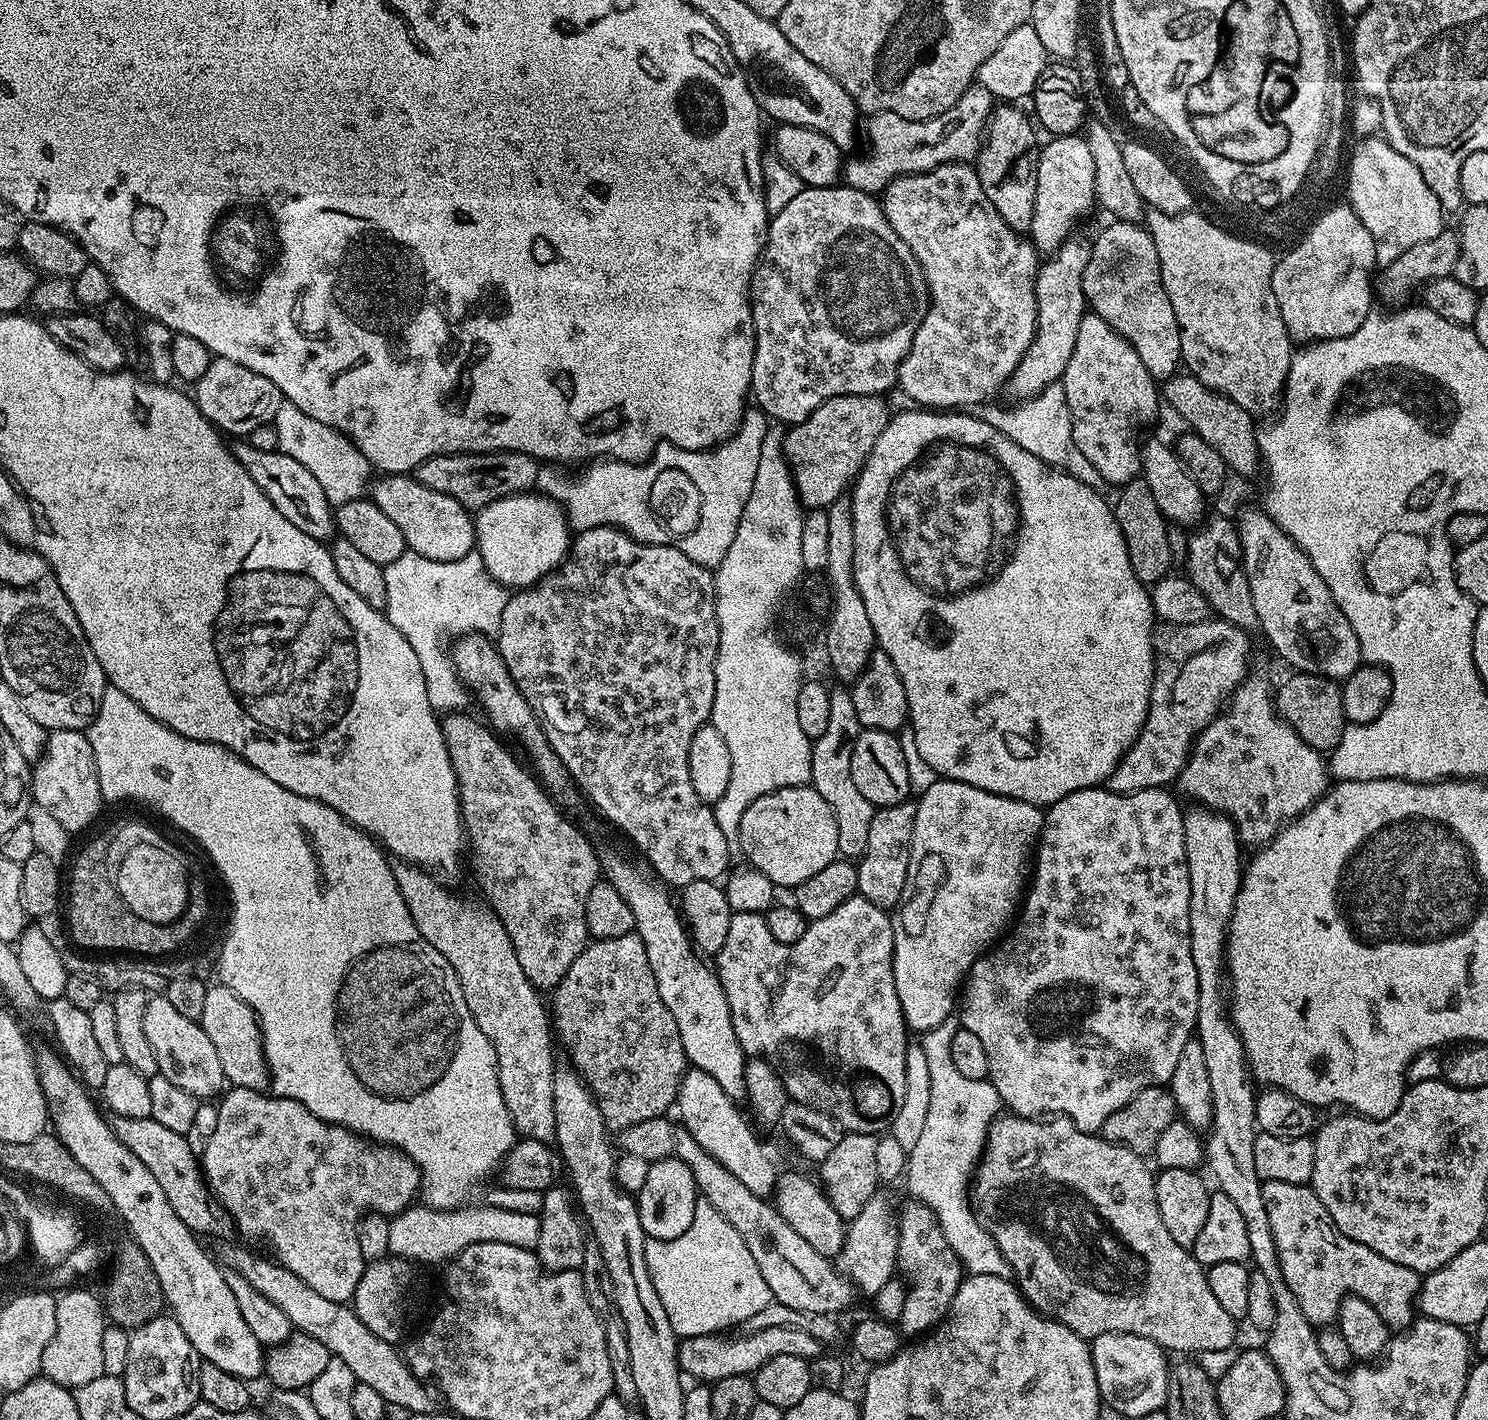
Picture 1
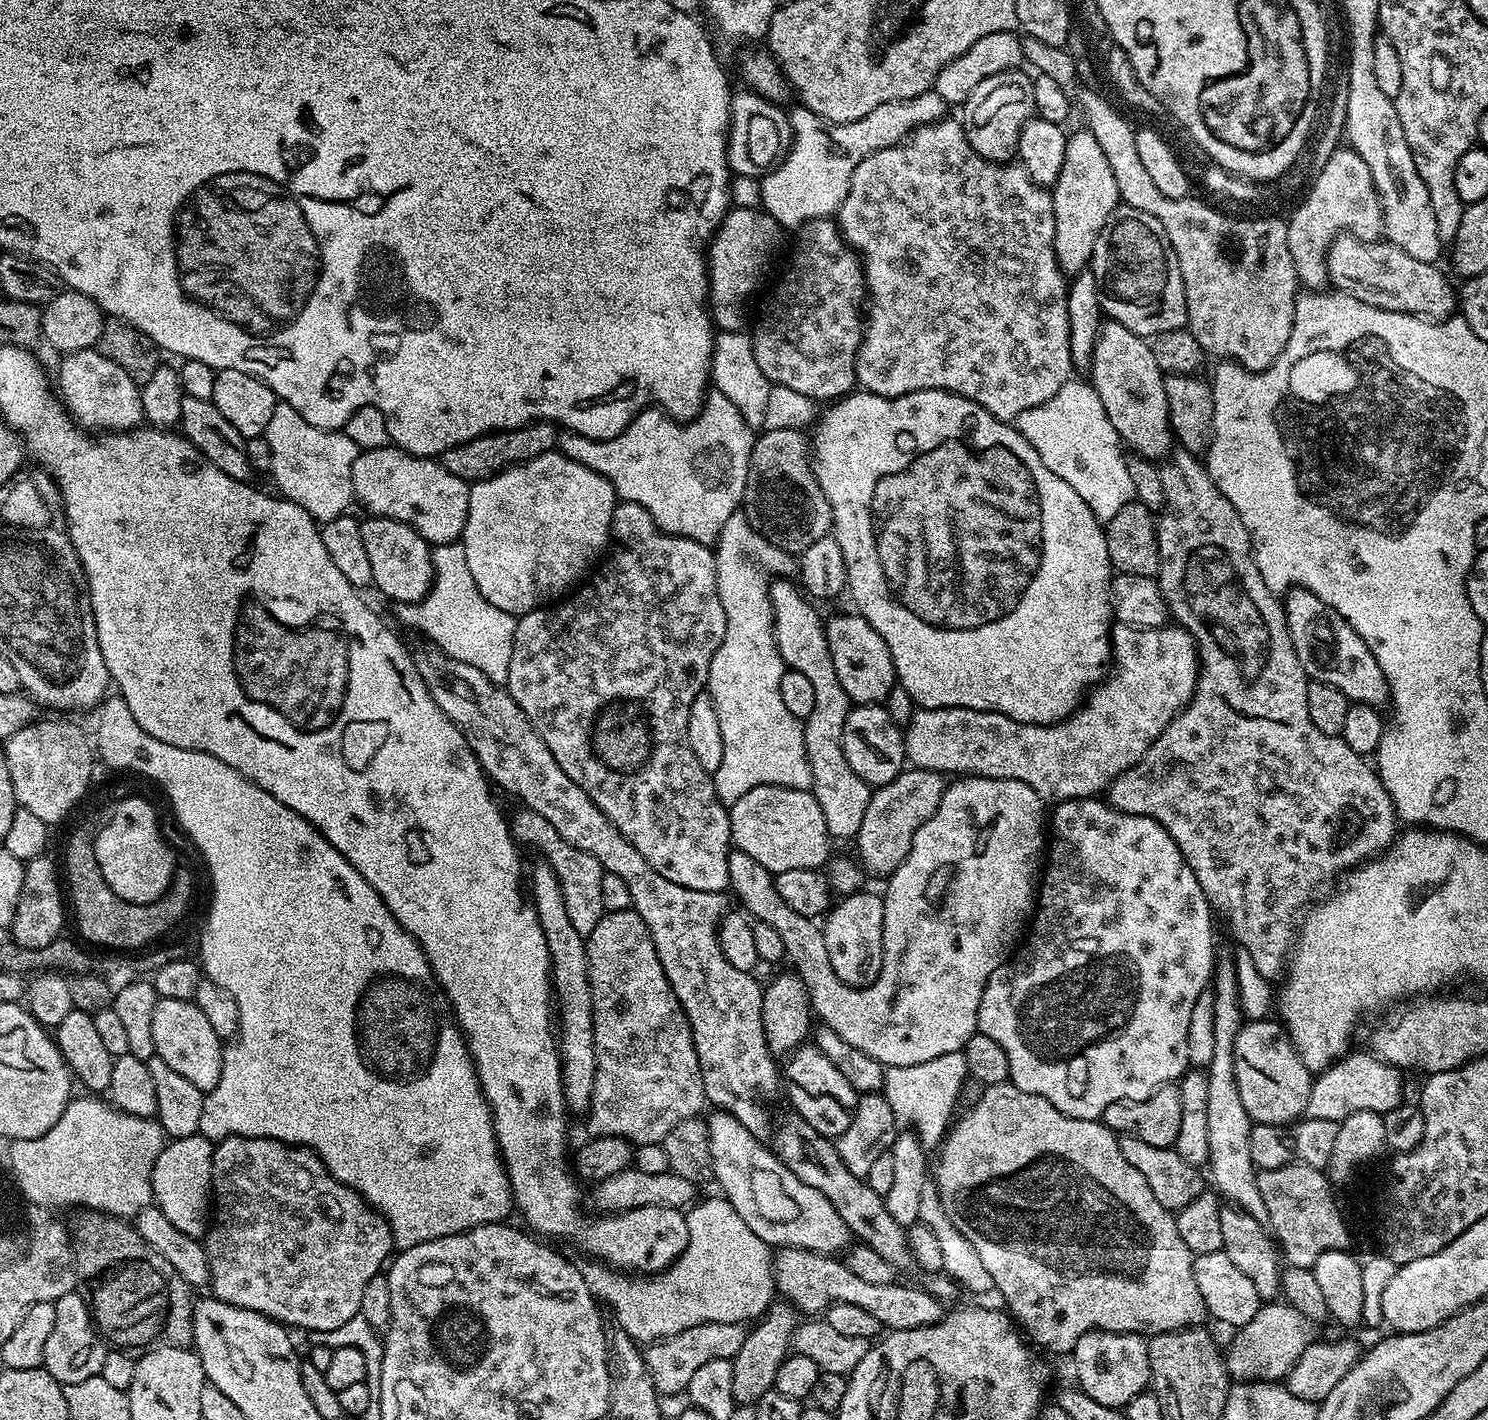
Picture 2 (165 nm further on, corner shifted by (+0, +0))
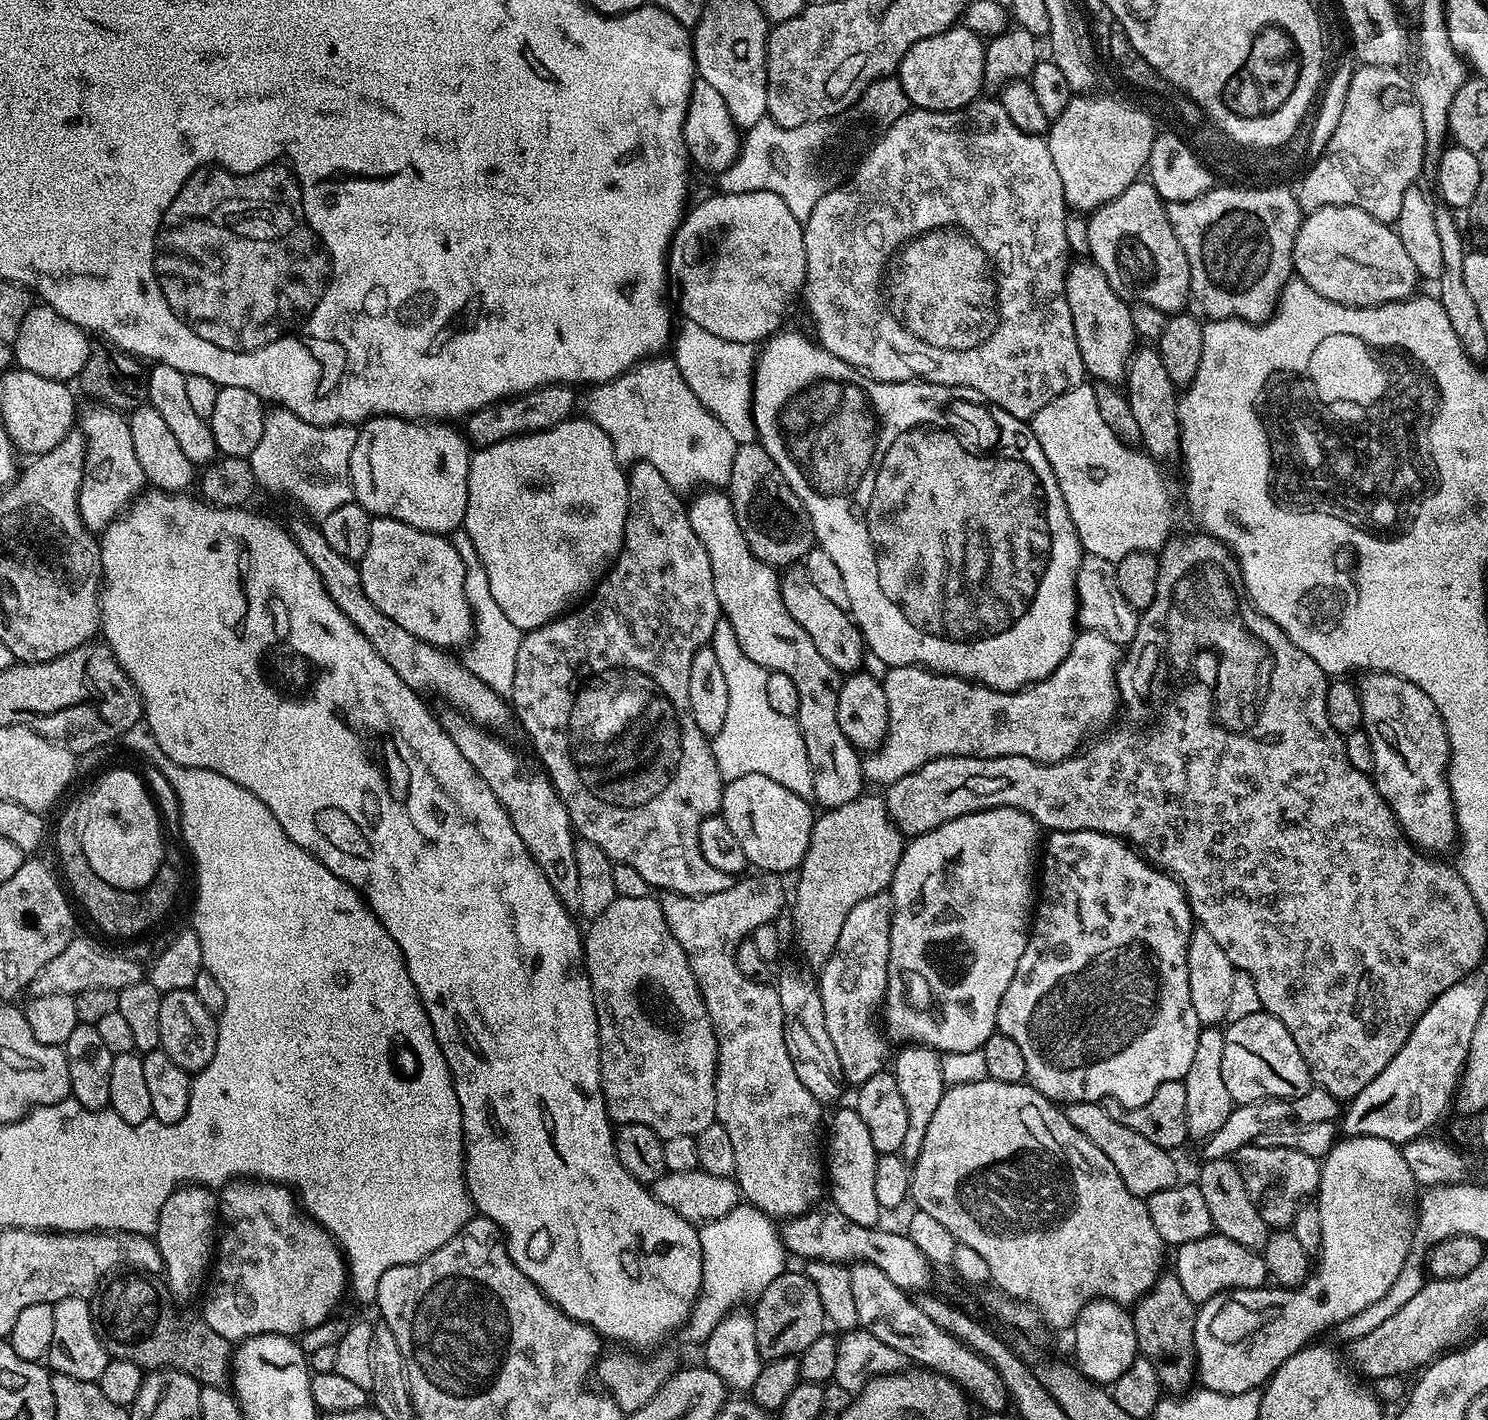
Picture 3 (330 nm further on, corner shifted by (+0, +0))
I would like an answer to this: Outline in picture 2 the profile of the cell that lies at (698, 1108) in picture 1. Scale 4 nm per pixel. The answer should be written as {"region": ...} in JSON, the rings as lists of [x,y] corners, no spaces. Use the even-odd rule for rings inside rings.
{"region":[[[719,1110],[711,1114],[713,1116],[709,1115],[707,1122],[715,1183],[720,1183],[724,1191],[721,1192],[723,1199],[738,1210],[742,1222],[746,1222],[746,1226],[750,1226],[750,1230],[754,1230],[764,1244],[777,1249],[801,1248],[811,1252],[840,1254],[853,1243],[852,1232],[846,1222],[838,1218],[838,1210],[830,1206],[826,1194],[818,1194],[814,1186],[806,1186],[806,1182],[799,1180],[776,1157],[771,1147],[763,1148],[760,1145],[761,1137],[750,1134],[750,1130],[746,1130],[738,1118]]]}

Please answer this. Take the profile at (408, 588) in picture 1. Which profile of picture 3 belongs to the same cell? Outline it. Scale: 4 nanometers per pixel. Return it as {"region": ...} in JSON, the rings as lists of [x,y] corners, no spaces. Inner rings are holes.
{"region":[[[457,530],[451,533],[450,539],[454,550],[458,550],[464,563],[466,570],[464,593],[468,605],[472,607],[474,635],[470,641],[472,657],[467,657],[466,660],[468,669],[478,678],[482,678],[482,682],[486,682],[486,686],[490,686],[496,693],[503,696],[511,695],[514,686],[514,666],[518,666],[518,646],[522,633],[498,607],[494,594],[490,594],[490,578],[486,578],[486,566],[482,566],[482,558],[478,558],[478,550],[474,550],[474,542],[470,542],[470,534]]]}

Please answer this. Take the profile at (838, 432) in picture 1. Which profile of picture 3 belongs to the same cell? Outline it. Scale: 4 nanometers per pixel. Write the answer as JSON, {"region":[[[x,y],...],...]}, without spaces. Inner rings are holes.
{"region":[[[758,442],[737,447],[734,470],[730,470],[726,491],[732,500],[732,509],[736,511],[738,526],[750,550],[762,563],[792,566],[814,547],[812,523],[806,514],[806,506],[802,506],[770,454]]]}

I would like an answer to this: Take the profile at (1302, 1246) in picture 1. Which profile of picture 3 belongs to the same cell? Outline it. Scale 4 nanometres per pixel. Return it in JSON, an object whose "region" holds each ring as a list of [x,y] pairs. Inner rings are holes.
{"region":[[[1253,1142],[1237,1150],[1234,1162],[1242,1174],[1242,1182],[1246,1182],[1250,1198],[1256,1203],[1258,1214],[1262,1214],[1272,1230],[1287,1229],[1301,1204],[1320,1187],[1321,1161],[1310,1154],[1302,1154],[1302,1150],[1267,1148]]]}

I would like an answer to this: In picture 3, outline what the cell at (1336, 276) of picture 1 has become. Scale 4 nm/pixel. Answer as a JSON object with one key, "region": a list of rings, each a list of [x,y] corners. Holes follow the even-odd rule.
{"region":[[[1360,64],[1352,73],[1345,105],[1334,134],[1325,150],[1314,163],[1303,173],[1304,181],[1296,192],[1301,213],[1307,214],[1322,206],[1345,204],[1366,210],[1383,224],[1391,225],[1402,210],[1402,197],[1406,190],[1417,183],[1420,171],[1426,161],[1426,134],[1422,122],[1422,110],[1416,100],[1416,90],[1407,75],[1400,73],[1399,67],[1372,66]]]}

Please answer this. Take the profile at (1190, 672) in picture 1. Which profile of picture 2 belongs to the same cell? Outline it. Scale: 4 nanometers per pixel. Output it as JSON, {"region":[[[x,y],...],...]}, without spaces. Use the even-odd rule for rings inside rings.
{"region":[[[1116,622],[1112,625],[1110,635],[1112,637],[1112,658],[1110,661],[1110,671],[1107,673],[1106,679],[1081,703],[1080,707],[1067,720],[1062,720],[1058,724],[1041,726],[1039,724],[1018,722],[1001,712],[979,712],[973,708],[917,707],[913,711],[911,722],[903,729],[904,755],[907,763],[913,768],[925,768],[931,772],[941,774],[956,772],[952,774],[959,774],[961,777],[985,776],[986,778],[1002,778],[1003,780],[1026,782],[1026,786],[1030,786],[1030,790],[1034,790],[1034,794],[1038,794],[1040,799],[1045,802],[1083,800],[1085,798],[1099,797],[1123,772],[1130,770],[1130,766],[1134,766],[1142,758],[1142,754],[1146,754],[1146,750],[1150,750],[1153,742],[1166,730],[1166,726],[1170,726],[1172,719],[1192,701],[1192,696],[1196,693],[1196,680],[1200,676],[1200,656],[1196,652],[1196,640],[1182,627],[1135,628],[1132,624]]]}

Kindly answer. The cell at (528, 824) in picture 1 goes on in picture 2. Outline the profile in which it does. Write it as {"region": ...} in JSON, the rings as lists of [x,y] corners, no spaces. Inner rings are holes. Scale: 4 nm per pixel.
{"region":[[[523,806],[517,807],[517,809],[517,812],[510,816],[513,840],[525,849],[527,849],[526,847],[533,848],[534,851],[544,855],[541,856],[543,863],[552,867],[562,886],[570,922],[574,922],[578,934],[587,937],[594,930],[594,926],[598,926],[598,922],[605,914],[602,906],[604,867],[594,858],[590,858],[590,854],[570,846],[570,842],[566,842],[562,838],[562,834],[558,834],[558,830],[554,830],[554,826],[550,826],[550,822],[546,822],[546,818],[542,814]]]}

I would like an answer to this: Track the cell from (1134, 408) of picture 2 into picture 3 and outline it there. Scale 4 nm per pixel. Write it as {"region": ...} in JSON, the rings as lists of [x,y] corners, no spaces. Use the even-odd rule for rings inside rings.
{"region":[[[1076,258],[1069,263],[1064,285],[1066,302],[1070,302],[1070,314],[1074,318],[1074,338],[1078,338],[1085,373],[1089,377],[1097,376],[1097,381],[1106,384],[1123,381],[1128,361],[1138,347],[1138,333],[1132,321],[1129,301],[1110,290],[1106,274],[1102,274],[1100,267],[1090,258]]]}

